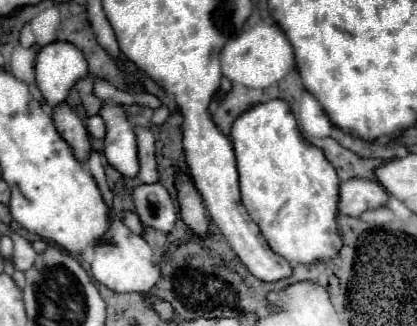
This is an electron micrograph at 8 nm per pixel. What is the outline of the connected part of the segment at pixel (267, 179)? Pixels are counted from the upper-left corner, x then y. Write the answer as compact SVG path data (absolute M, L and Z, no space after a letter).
M272 99L246 109L232 123L230 139L236 153L242 203L248 209L254 223L258 223L272 251L298 265L310 265L314 261L338 255L342 247L342 239L336 227L340 179L336 175L336 169L324 157L322 149L314 147L302 137L290 105L284 99Z

